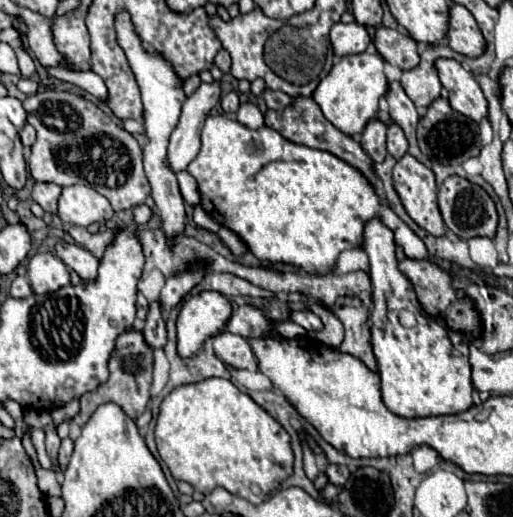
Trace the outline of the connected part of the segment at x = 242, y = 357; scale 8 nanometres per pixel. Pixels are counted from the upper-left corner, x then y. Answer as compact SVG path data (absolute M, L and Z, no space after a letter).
M227 330L217 334L213 340L213 350L215 350L215 356L229 366L257 370L257 358L253 350L247 344L247 340L239 334L231 334Z

